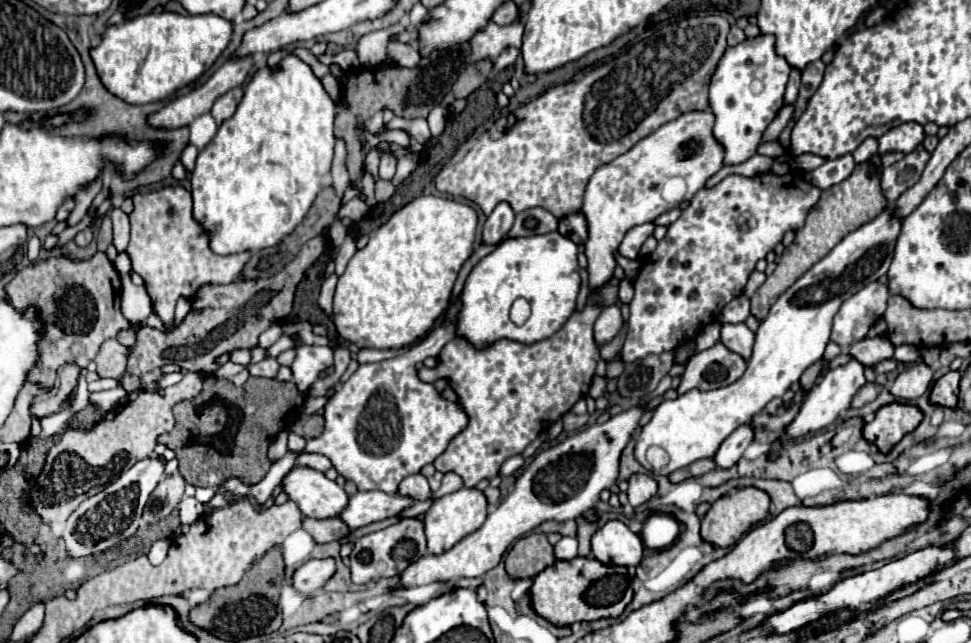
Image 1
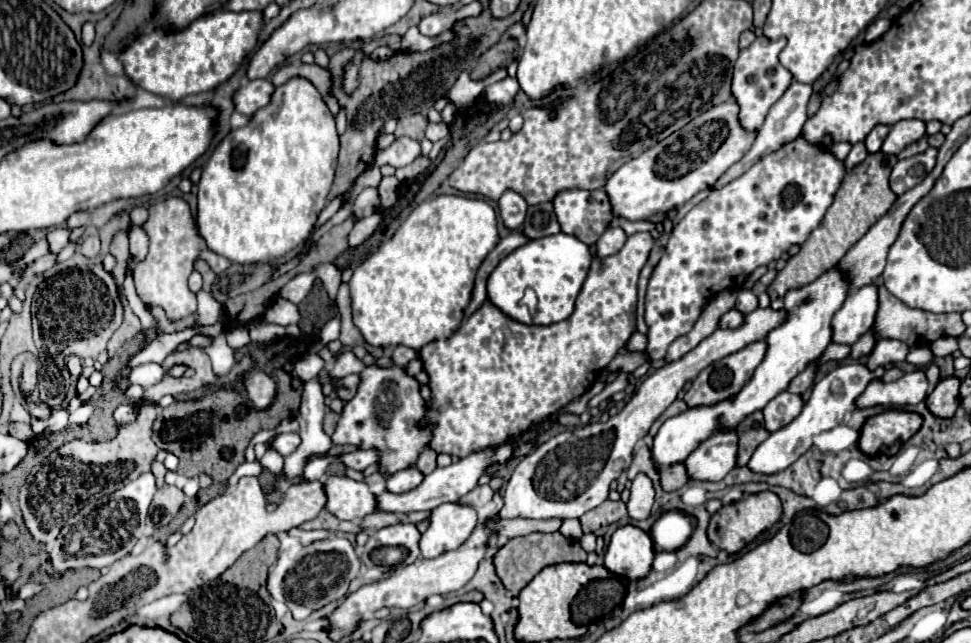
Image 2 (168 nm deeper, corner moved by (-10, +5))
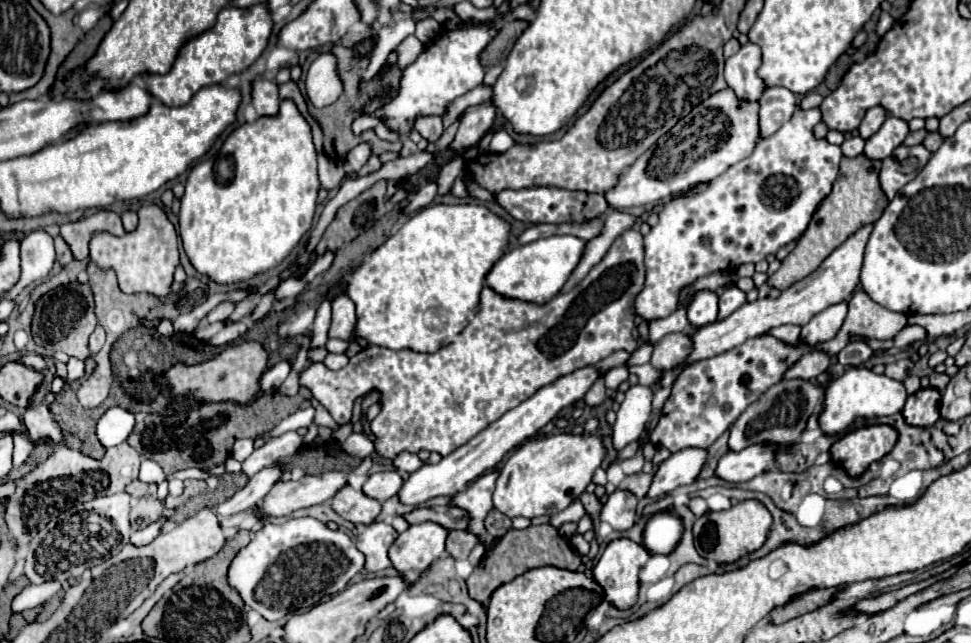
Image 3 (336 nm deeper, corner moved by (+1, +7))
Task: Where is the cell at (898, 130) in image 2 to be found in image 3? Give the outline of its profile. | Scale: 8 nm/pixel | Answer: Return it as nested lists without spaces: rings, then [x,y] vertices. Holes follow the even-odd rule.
[[[889,117],[883,123],[883,127],[865,141],[863,155],[869,159],[883,161],[885,157],[889,157],[893,153],[893,149],[897,149],[905,141],[907,133],[909,133],[909,127],[903,119]]]

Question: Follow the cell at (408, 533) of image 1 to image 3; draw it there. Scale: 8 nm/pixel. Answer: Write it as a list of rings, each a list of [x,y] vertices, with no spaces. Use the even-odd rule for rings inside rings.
[[[381,521],[367,525],[365,531],[357,535],[357,541],[355,541],[357,549],[367,557],[365,571],[377,573],[391,567],[387,551],[395,539],[397,539],[397,531],[391,525],[385,525]]]

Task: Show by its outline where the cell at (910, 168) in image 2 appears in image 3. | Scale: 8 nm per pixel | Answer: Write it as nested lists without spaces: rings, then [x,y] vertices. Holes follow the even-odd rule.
[[[899,145],[885,161],[883,161],[883,169],[881,169],[881,189],[885,191],[887,199],[893,199],[895,193],[907,185],[909,181],[913,181],[917,177],[917,173],[927,165],[931,153],[923,147],[923,145],[913,145],[913,147],[905,147]]]

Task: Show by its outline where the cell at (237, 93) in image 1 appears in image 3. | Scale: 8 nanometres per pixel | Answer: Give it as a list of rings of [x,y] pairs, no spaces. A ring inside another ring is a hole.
[[[259,79],[253,83],[253,107],[259,115],[267,115],[273,117],[279,111],[279,93],[277,93],[277,85],[265,79]]]

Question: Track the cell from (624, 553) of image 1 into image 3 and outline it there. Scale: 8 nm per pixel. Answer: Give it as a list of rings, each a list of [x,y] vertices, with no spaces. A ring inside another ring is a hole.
[[[615,539],[615,541],[611,541],[605,547],[599,563],[593,569],[593,579],[603,587],[605,601],[609,601],[613,607],[617,607],[621,611],[631,609],[637,603],[639,571],[645,567],[649,557],[651,557],[651,553],[647,553],[647,549],[643,545],[637,545],[631,539]]]

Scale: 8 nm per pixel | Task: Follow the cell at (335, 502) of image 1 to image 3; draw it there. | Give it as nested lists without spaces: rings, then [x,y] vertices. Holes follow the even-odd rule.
[[[345,485],[333,499],[331,507],[347,521],[355,525],[369,525],[373,523],[381,513],[381,503],[377,499],[371,499],[363,495],[361,491],[355,491],[351,485]]]

